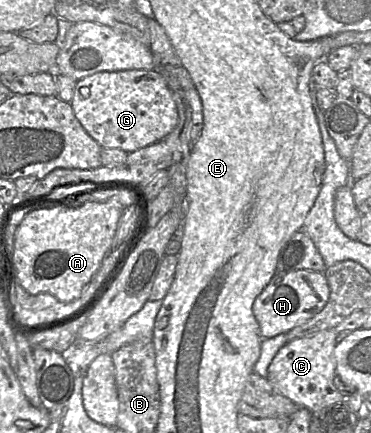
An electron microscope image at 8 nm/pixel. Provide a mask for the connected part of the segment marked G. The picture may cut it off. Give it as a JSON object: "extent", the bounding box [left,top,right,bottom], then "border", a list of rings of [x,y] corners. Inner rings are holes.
{"extent":[70,70,178,153],"border":[[[154,70],[99,72],[79,79],[70,102],[85,131],[102,147],[132,153],[163,140],[177,125],[178,110],[165,79]]]}

